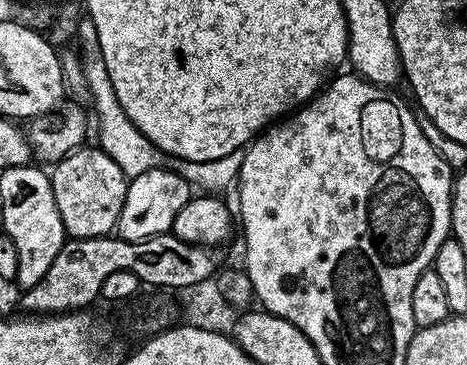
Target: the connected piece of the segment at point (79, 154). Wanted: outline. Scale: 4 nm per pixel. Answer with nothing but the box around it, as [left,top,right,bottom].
[52,145,129,239]

